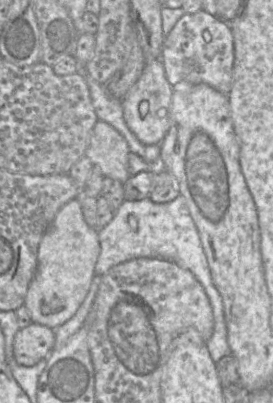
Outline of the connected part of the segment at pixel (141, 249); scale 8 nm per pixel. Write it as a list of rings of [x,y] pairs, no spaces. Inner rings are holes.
[[[179,195],[166,203],[155,203],[149,197],[137,201],[124,200],[115,211],[113,219],[104,228],[98,230],[97,235],[100,252],[94,268],[95,275],[92,278],[87,295],[77,312],[72,318],[56,328],[53,350],[61,350],[84,325],[86,316],[97,294],[101,277],[118,264],[146,257],[171,260],[194,275],[208,296],[214,316],[213,333],[206,343],[209,354],[215,363],[223,356],[231,354],[222,297],[213,282],[199,232],[183,196]]]

